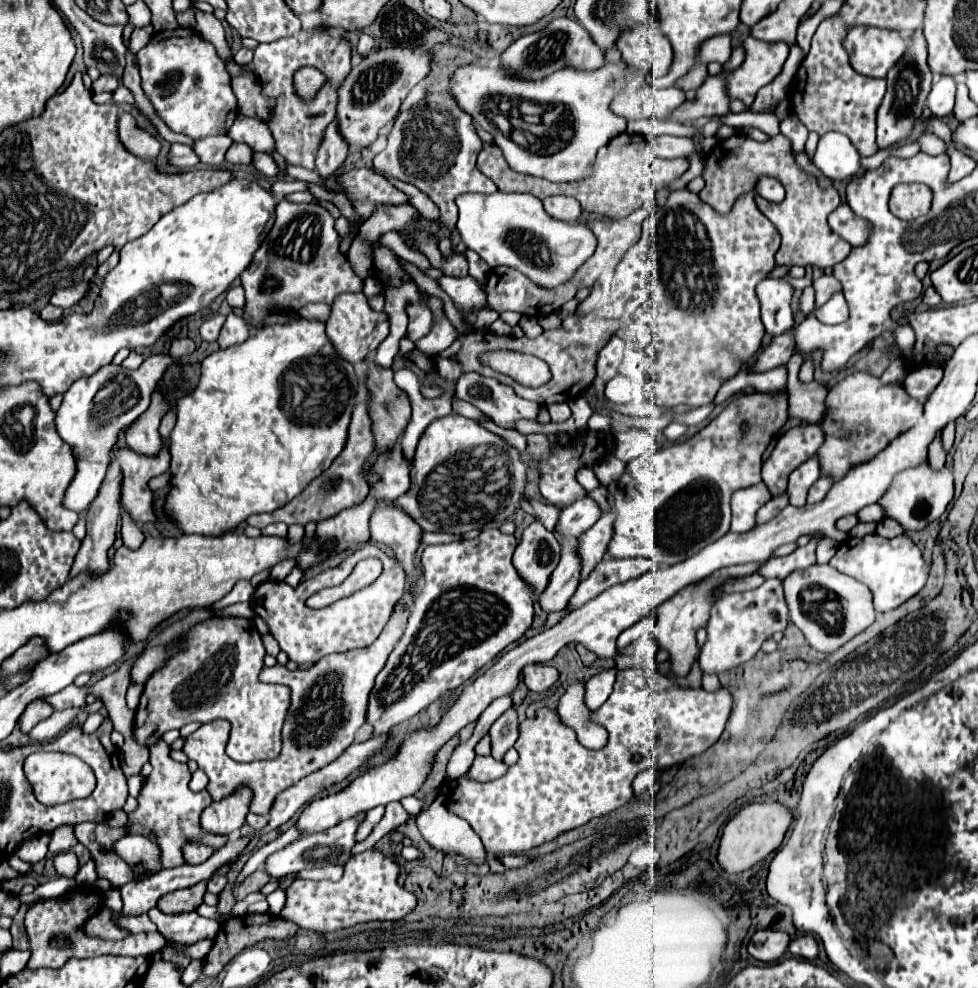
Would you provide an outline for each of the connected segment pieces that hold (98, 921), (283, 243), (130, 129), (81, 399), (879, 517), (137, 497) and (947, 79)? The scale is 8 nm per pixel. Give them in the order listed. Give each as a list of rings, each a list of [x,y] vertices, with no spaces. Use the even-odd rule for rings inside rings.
[[[102,908],[86,922],[86,934],[92,938],[106,938],[106,940],[120,940],[126,936],[116,924],[112,922],[112,914],[108,908]]]
[[[288,200],[278,202],[276,222],[240,280],[246,292],[242,318],[250,330],[260,328],[274,308],[298,312],[310,302],[332,304],[340,294],[362,292],[364,288],[364,280],[356,276],[348,256],[340,252],[340,236],[328,212],[316,204],[294,204]]]
[[[130,112],[118,114],[118,138],[124,148],[138,158],[156,160],[162,150],[162,144],[146,128],[140,128]]]
[[[152,354],[142,362],[138,370],[126,370],[122,366],[108,364],[102,366],[98,374],[78,378],[78,382],[66,390],[64,400],[56,412],[56,428],[60,438],[72,446],[78,470],[66,490],[64,506],[76,512],[82,512],[90,506],[110,466],[110,452],[116,444],[116,436],[148,408],[150,392],[156,388],[156,382],[162,378],[164,370],[174,362],[171,356]]]
[[[870,504],[858,512],[860,522],[882,522],[884,520],[884,508],[880,504]]]
[[[170,410],[164,416],[162,426],[160,426],[160,436],[164,438],[164,450],[160,450],[160,454],[156,454],[156,458],[144,458],[144,454],[136,454],[128,446],[122,446],[122,448],[114,450],[114,460],[120,464],[120,470],[122,470],[120,504],[122,504],[122,510],[128,512],[134,522],[154,522],[156,520],[154,512],[152,512],[152,492],[148,490],[148,480],[154,478],[154,476],[158,476],[158,474],[164,474],[168,470],[168,464],[170,464],[168,438],[170,438],[170,432],[174,428],[174,422],[176,422],[176,410]]]
[[[942,76],[928,94],[928,108],[934,116],[944,118],[952,114],[954,108],[954,94],[956,94],[956,80],[952,76]]]

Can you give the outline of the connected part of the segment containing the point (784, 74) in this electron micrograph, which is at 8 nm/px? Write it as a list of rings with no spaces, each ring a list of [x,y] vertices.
[[[798,44],[790,46],[790,56],[782,68],[782,72],[778,74],[778,78],[774,82],[770,82],[764,90],[758,92],[758,98],[754,102],[754,110],[764,110],[764,108],[772,108],[774,104],[778,104],[780,100],[786,98],[788,94],[788,86],[796,74],[796,70],[800,68],[800,62],[804,58],[804,52]]]

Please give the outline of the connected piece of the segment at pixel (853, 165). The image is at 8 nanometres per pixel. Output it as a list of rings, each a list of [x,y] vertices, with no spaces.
[[[830,132],[820,138],[814,154],[814,164],[830,180],[850,180],[862,170],[860,154],[840,132]]]

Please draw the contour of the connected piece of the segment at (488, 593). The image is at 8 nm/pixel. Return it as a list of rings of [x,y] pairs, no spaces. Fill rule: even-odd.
[[[496,528],[482,530],[476,538],[450,544],[432,544],[422,552],[424,588],[416,596],[412,614],[400,642],[394,646],[384,670],[380,670],[370,694],[366,722],[372,724],[372,734],[382,734],[416,716],[440,694],[458,688],[472,678],[484,664],[492,662],[508,644],[524,636],[532,624],[532,586],[528,586],[512,566],[516,538],[502,534]]]

